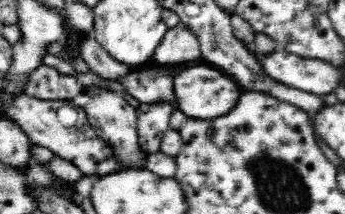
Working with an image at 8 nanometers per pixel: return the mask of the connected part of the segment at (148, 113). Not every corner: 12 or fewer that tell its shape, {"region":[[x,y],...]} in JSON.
{"region":[[167,101],[136,108],[139,142],[160,151],[174,109]]}

